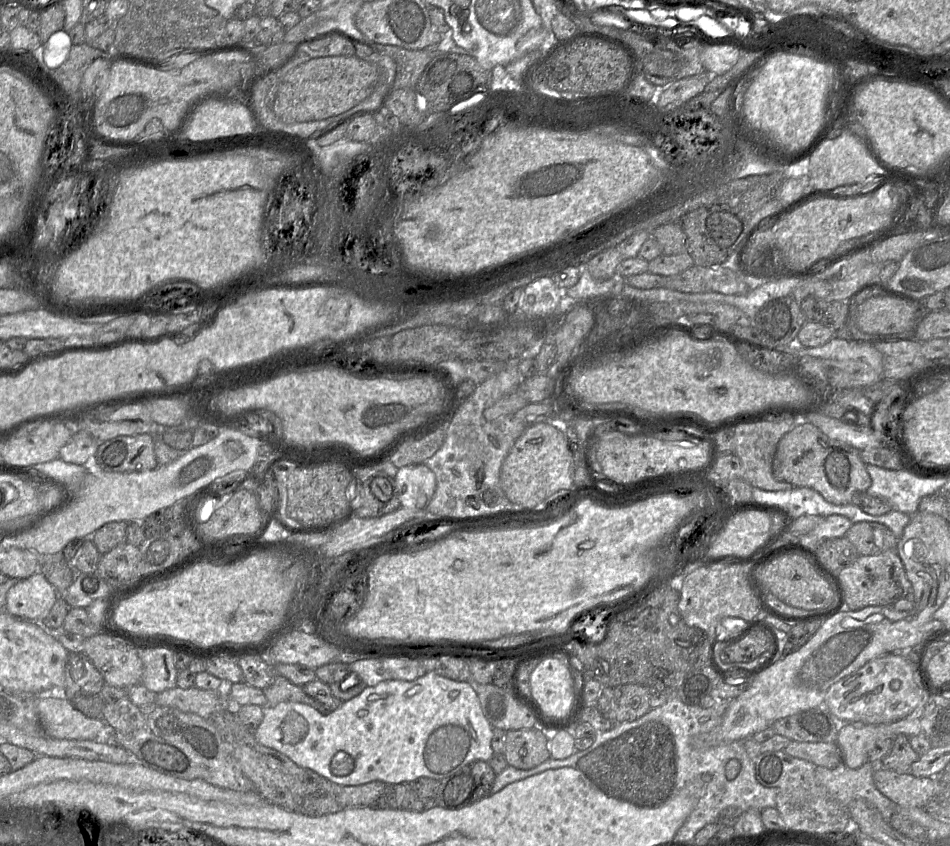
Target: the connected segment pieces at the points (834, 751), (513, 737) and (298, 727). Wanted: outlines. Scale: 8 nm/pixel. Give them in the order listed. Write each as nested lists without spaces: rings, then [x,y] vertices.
[[[791,741],[785,747],[784,752],[792,757],[829,769],[842,763],[842,754],[836,743]]]
[[[540,729],[508,730],[503,755],[508,765],[517,769],[531,769],[550,758],[550,735]]]
[[[427,672],[424,676],[413,681],[386,680],[376,686],[367,686],[358,696],[343,702],[338,709],[326,715],[307,704],[298,702],[281,702],[276,706],[265,706],[263,709],[263,720],[255,730],[256,740],[261,745],[287,756],[297,766],[309,769],[339,786],[358,786],[372,781],[380,781],[387,786],[395,786],[400,783],[413,783],[420,778],[442,780],[477,760],[489,762],[494,754],[491,747],[494,727],[485,717],[477,693],[471,684],[454,681],[435,672]]]

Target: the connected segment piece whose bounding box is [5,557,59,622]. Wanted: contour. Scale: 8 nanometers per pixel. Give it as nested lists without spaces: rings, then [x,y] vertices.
[[[38,557],[38,571],[36,571],[32,576],[18,581],[14,586],[12,586],[6,595],[5,611],[17,618],[32,621],[32,622],[43,622],[43,618],[51,610],[55,602],[58,600],[59,596],[55,588],[46,579],[46,577],[39,571],[39,557]]]

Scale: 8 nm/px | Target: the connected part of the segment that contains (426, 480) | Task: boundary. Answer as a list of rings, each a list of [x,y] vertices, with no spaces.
[[[424,463],[398,469],[394,477],[402,507],[410,510],[425,509],[436,489],[436,476]]]

